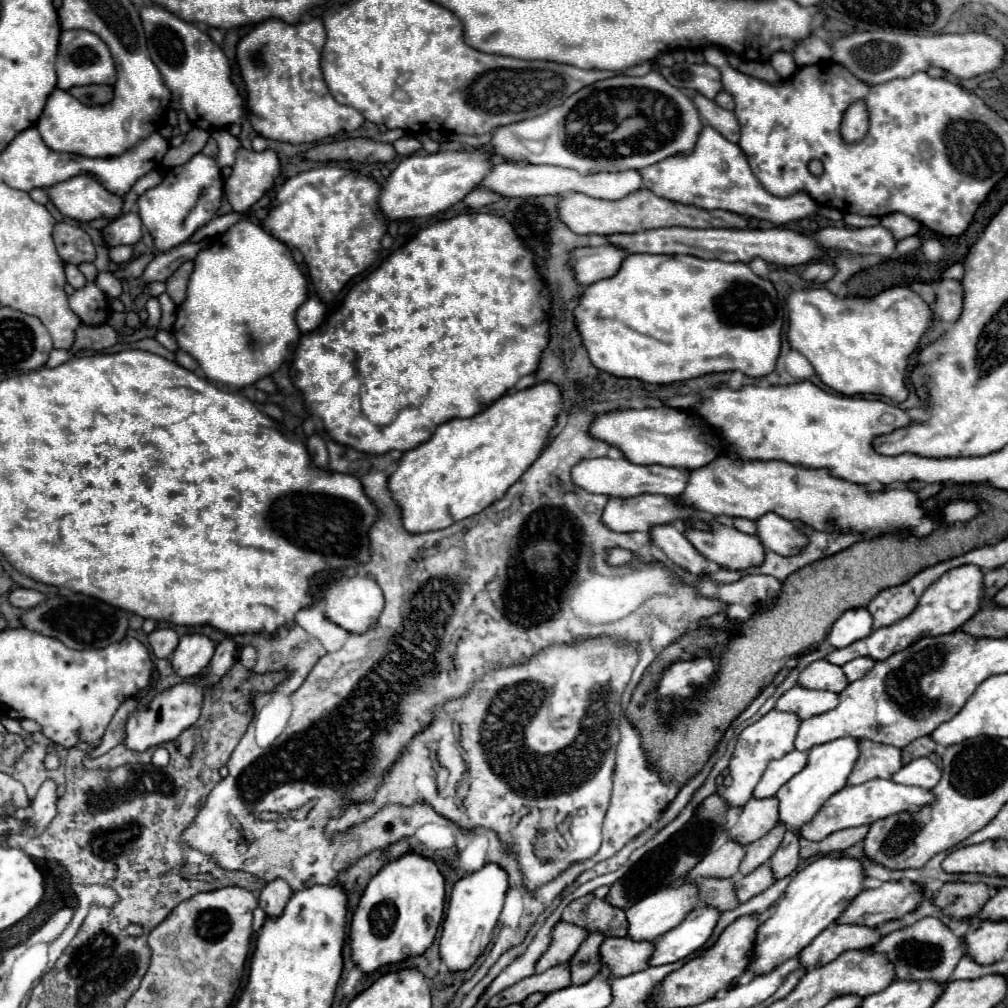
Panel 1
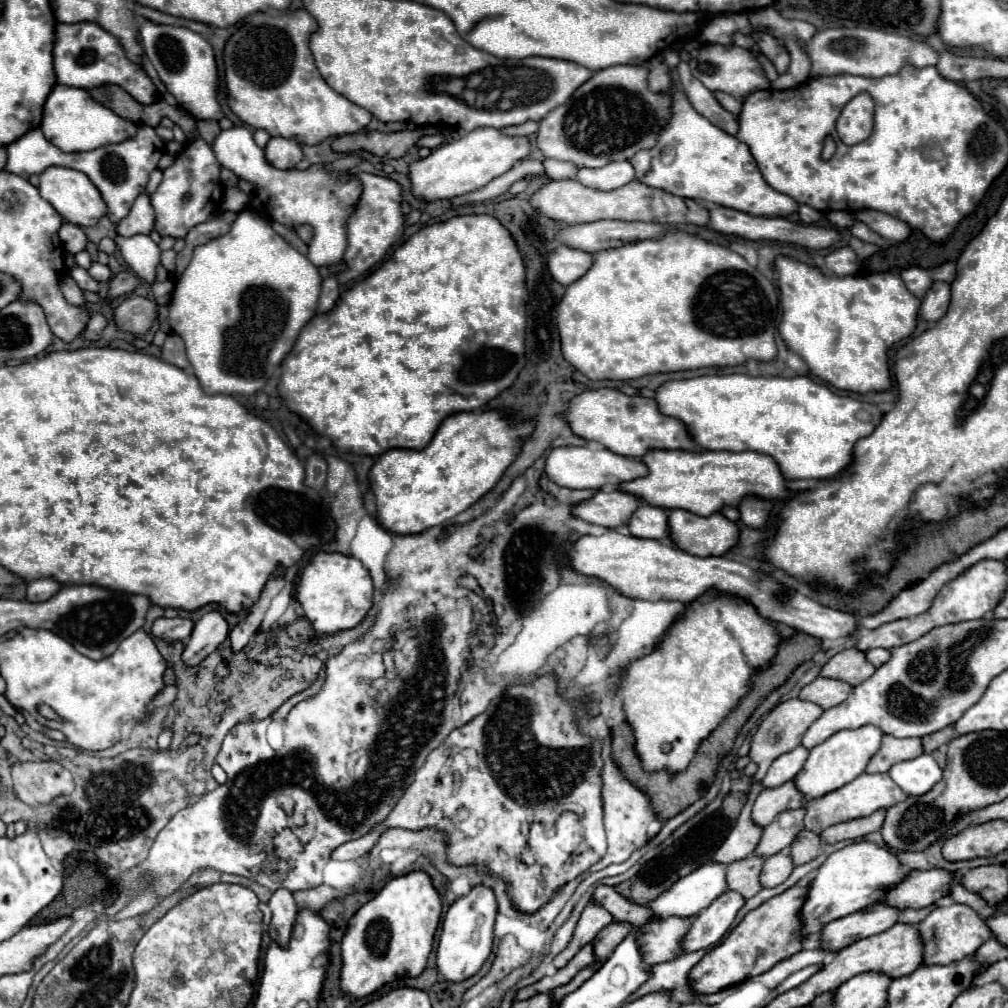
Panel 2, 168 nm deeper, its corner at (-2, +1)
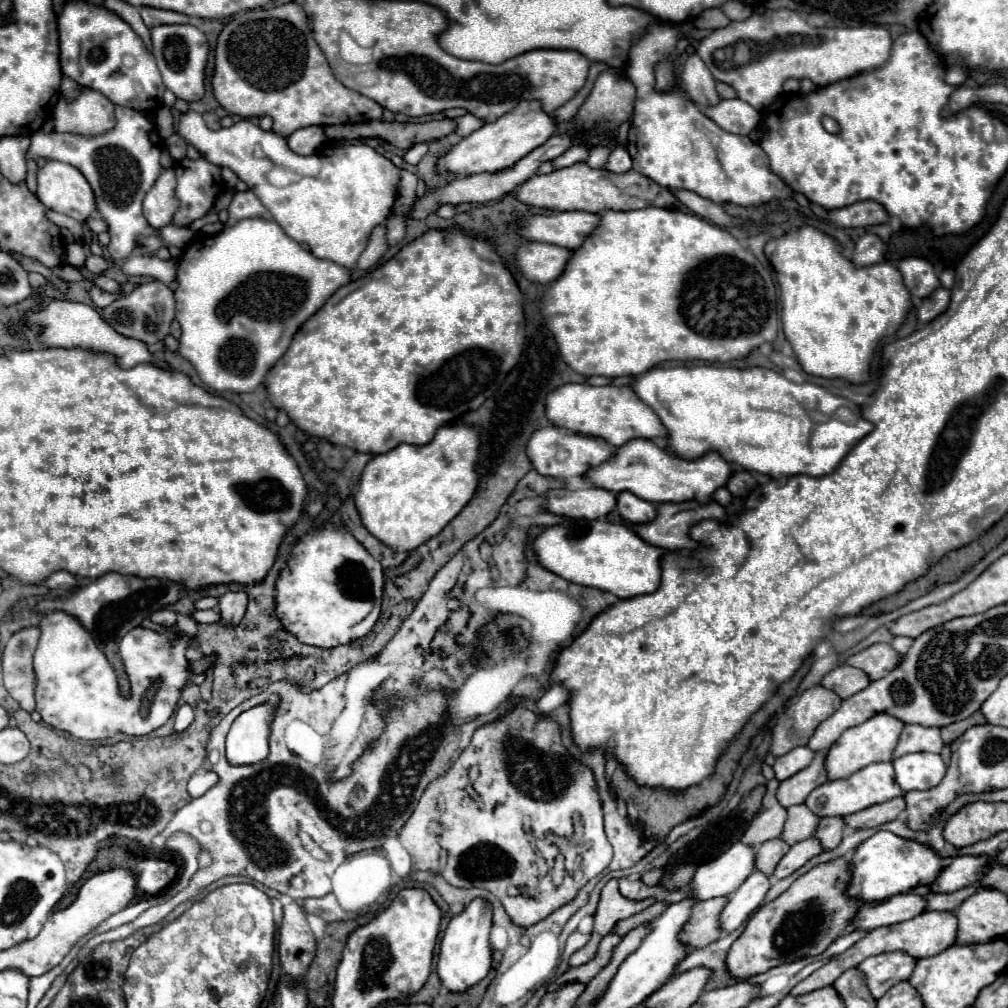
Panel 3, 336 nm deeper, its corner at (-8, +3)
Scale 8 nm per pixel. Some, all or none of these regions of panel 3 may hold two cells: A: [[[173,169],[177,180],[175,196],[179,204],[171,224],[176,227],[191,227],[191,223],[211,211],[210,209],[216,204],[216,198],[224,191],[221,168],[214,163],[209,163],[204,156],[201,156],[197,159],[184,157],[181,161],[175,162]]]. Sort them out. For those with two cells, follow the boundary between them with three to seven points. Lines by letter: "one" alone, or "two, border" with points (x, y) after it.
A: one

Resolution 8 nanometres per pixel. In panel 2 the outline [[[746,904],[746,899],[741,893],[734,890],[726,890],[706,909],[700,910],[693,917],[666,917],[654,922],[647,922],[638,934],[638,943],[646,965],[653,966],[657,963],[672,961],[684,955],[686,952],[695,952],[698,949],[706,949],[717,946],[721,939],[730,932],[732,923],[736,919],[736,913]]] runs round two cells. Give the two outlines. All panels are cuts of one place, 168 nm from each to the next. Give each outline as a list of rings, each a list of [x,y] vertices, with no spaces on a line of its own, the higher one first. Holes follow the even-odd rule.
[[[726,890],[706,909],[700,910],[695,916],[688,934],[682,941],[682,947],[687,952],[717,946],[721,939],[730,932],[736,913],[746,904],[741,893]]]
[[[672,916],[647,922],[637,940],[646,965],[653,966],[684,955],[687,951],[682,947],[682,941],[694,920],[695,916]]]

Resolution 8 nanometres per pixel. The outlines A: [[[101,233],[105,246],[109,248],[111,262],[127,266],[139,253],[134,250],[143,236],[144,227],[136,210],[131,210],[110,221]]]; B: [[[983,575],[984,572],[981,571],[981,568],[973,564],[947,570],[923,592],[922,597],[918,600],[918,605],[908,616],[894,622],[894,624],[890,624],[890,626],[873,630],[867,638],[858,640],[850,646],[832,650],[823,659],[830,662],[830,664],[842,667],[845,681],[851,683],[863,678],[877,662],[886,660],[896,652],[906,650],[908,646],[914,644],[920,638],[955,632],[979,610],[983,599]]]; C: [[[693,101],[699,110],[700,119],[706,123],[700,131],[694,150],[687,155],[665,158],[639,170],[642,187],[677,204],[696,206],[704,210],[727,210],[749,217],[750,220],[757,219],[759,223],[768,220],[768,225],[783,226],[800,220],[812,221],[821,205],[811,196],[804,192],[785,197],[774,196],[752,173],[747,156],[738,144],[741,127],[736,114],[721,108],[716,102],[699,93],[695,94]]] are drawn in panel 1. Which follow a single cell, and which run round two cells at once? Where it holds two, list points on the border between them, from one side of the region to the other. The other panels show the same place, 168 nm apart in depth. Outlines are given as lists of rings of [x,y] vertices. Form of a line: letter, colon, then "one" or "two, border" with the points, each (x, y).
A: two, border (136, 246), (134, 244), (122, 244), (109, 248)
B: two, border (876, 662), (870, 657), (859, 656), (840, 666)
C: two, border (706, 124), (719, 131), (730, 141), (737, 143)

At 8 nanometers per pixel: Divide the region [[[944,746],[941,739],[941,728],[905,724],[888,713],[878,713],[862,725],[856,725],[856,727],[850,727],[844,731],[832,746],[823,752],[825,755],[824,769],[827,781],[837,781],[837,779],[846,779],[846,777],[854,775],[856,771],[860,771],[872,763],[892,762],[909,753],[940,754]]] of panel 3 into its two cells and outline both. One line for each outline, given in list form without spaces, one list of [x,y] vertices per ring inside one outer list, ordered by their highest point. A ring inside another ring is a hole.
[[[878,713],[862,725],[856,725],[856,727],[850,727],[844,731],[832,746],[823,752],[827,781],[846,779],[846,777],[854,775],[856,771],[860,771],[872,763],[892,762],[892,752],[904,726],[905,723],[900,719],[896,719],[888,713]]]
[[[905,724],[892,752],[892,760],[909,755],[909,753],[932,752],[940,754],[944,746],[941,739],[941,728]]]

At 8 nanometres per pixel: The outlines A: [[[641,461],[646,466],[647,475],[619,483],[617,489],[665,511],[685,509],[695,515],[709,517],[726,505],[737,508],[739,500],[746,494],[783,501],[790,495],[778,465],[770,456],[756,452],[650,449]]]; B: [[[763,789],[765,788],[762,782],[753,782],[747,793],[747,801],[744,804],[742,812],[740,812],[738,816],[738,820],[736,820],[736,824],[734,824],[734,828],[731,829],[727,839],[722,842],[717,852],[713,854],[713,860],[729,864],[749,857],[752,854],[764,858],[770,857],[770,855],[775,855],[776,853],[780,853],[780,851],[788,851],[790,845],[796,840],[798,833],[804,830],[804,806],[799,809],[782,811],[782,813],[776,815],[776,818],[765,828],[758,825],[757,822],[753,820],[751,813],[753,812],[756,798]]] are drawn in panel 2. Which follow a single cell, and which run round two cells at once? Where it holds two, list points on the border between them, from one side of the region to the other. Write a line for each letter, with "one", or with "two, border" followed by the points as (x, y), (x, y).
A: one
B: two, border (764, 828), (759, 841), (753, 853)

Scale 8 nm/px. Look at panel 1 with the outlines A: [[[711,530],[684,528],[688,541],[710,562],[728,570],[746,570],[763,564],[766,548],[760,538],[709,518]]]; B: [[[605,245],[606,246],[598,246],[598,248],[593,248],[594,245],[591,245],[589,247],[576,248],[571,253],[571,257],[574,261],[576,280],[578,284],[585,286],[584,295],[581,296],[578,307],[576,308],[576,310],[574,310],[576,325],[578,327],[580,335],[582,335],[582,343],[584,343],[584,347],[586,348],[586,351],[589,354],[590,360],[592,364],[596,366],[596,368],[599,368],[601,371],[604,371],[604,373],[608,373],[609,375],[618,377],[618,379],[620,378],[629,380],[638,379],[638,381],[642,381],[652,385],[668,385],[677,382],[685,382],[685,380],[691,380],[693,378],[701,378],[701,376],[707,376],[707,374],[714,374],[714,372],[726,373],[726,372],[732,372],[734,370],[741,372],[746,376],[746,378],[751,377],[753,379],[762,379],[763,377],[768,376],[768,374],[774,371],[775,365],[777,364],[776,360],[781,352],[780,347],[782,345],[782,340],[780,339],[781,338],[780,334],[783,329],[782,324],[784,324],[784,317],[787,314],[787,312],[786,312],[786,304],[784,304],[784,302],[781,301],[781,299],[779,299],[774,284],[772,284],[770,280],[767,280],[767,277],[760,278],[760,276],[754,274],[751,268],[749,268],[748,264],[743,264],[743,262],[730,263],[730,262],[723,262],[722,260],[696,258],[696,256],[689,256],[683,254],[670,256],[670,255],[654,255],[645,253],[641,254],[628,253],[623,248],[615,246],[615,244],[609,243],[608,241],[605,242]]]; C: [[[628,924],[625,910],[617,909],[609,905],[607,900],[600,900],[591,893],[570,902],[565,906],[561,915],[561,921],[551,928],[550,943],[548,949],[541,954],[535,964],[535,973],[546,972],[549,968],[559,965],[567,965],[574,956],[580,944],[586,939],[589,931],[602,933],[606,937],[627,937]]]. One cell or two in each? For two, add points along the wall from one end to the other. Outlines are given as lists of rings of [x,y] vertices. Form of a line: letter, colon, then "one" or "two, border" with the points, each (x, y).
A: one
B: two, border (628, 253), (623, 258), (617, 271), (610, 277), (594, 281), (585, 287)
C: two, border (561, 921), (578, 925), (588, 931)

